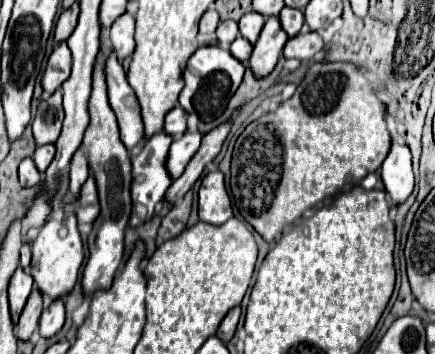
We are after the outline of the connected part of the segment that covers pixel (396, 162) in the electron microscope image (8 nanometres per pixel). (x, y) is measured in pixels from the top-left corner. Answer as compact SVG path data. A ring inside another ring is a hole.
M393 142L391 152L381 166L381 180L393 206L399 206L409 198L409 194L413 192L413 168L411 152L407 146Z

